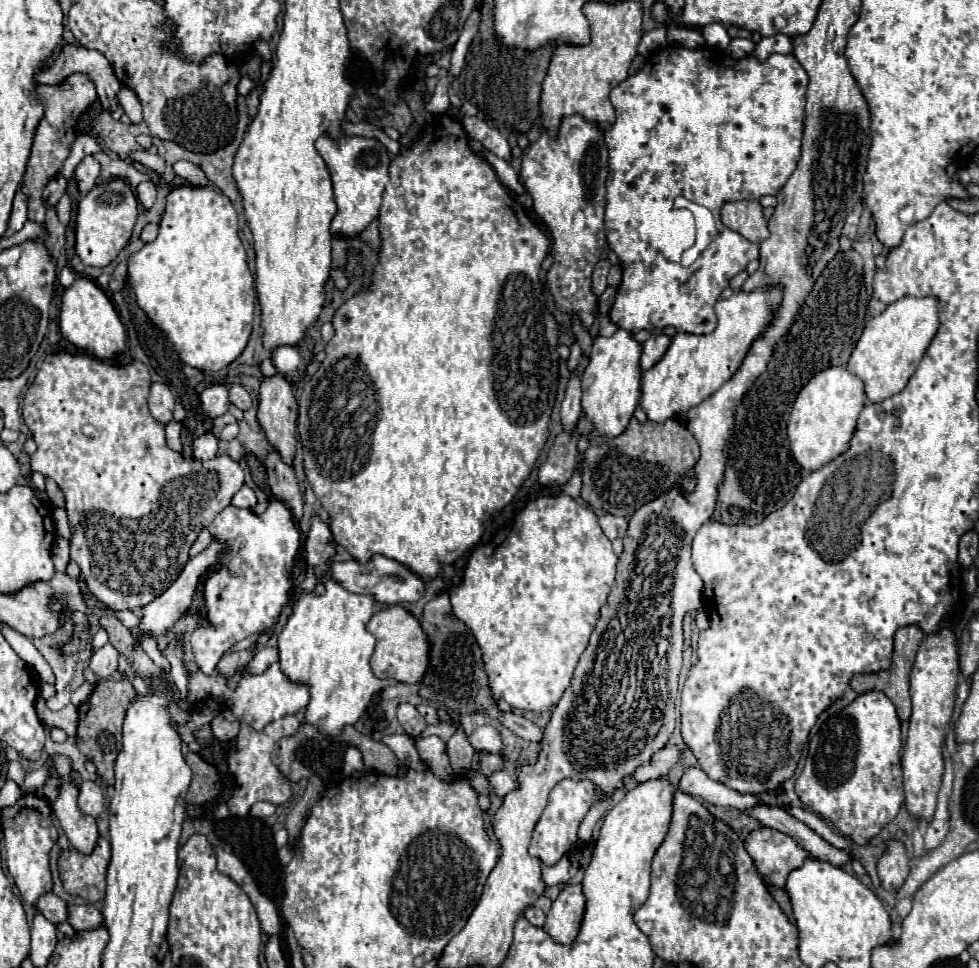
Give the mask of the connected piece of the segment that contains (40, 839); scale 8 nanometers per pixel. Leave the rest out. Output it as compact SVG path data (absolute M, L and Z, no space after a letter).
M23 795L15 807L1 809L1 825L5 837L7 869L15 879L21 897L35 907L39 895L51 891L51 871L49 871L49 849L57 841L57 829L51 821L51 807L45 799L37 795Z

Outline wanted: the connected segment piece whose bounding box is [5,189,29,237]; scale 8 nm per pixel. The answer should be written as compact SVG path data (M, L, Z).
M19 189L15 195L15 201L13 201L13 211L11 211L11 219L9 219L9 227L5 231L5 237L11 237L15 231L19 231L25 225L25 221L29 219L27 205L29 205L29 197Z

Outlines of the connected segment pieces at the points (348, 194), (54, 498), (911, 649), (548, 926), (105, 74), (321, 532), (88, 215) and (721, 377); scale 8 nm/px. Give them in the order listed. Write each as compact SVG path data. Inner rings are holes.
M321 135L317 139L317 151L327 163L331 173L337 215L331 223L331 235L339 237L357 237L377 215L381 209L381 195L389 181L387 167L389 167L389 153L387 149L375 141L365 137L343 137L343 139L329 139Z
M45 479L47 483L47 495L49 495L49 501L55 505L55 507L65 507L65 499L63 499L63 493L61 489L57 487L57 483L53 479Z
M901 627L897 633L895 633L895 651L893 651L893 663L887 671L879 673L879 675L855 675L851 679L851 689L857 693L857 695L863 695L863 693L869 693L869 691L881 691L885 693L893 705L897 707L897 715L901 721L909 721L911 717L911 697L909 697L909 675L911 675L911 669L913 669L913 663L915 663L915 655L917 655L917 649L921 645L921 639L923 639L923 633L919 627Z
M565 885L547 913L547 921L543 925L545 933L549 933L555 943L571 945L577 937L583 911L585 897L581 885Z
M65 45L61 49L61 55L55 61L55 65L51 69L39 71L34 79L37 84L57 85L65 77L69 77L71 73L77 73L77 71L91 75L103 109L113 113L119 107L117 95L121 91L121 83L117 81L111 63L99 51Z
M311 517L305 539L305 577L291 599L291 615L277 637L279 663L289 679L309 685L311 701L307 705L307 723L337 735L343 725L353 725L367 709L373 693L383 689L369 665L375 637L367 633L367 623L375 615L375 597L347 591L341 583L329 579L331 559L335 555L331 527L319 517ZM323 583L325 593L315 595L315 587Z
M113 179L109 183L97 185L79 201L77 227L75 227L75 251L81 261L89 267L107 267L125 249L133 235L133 227L139 215L137 195L131 185L123 179Z
M781 285L759 287L749 293L737 291L729 299L719 299L715 303L719 323L713 333L697 337L689 333L677 333L663 359L645 371L645 379L641 379L645 385L639 405L645 409L647 417L657 423L663 423L669 417L681 417L691 407L711 397L723 383L727 383L739 371L751 345L771 327L773 319L779 313L781 299Z

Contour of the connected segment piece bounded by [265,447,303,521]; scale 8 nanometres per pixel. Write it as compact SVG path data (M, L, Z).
M269 449L267 461L267 477L269 477L269 487L273 495L293 513L293 517L299 521L303 517L303 493L299 485L299 477L293 469L293 465L287 465L277 449Z

